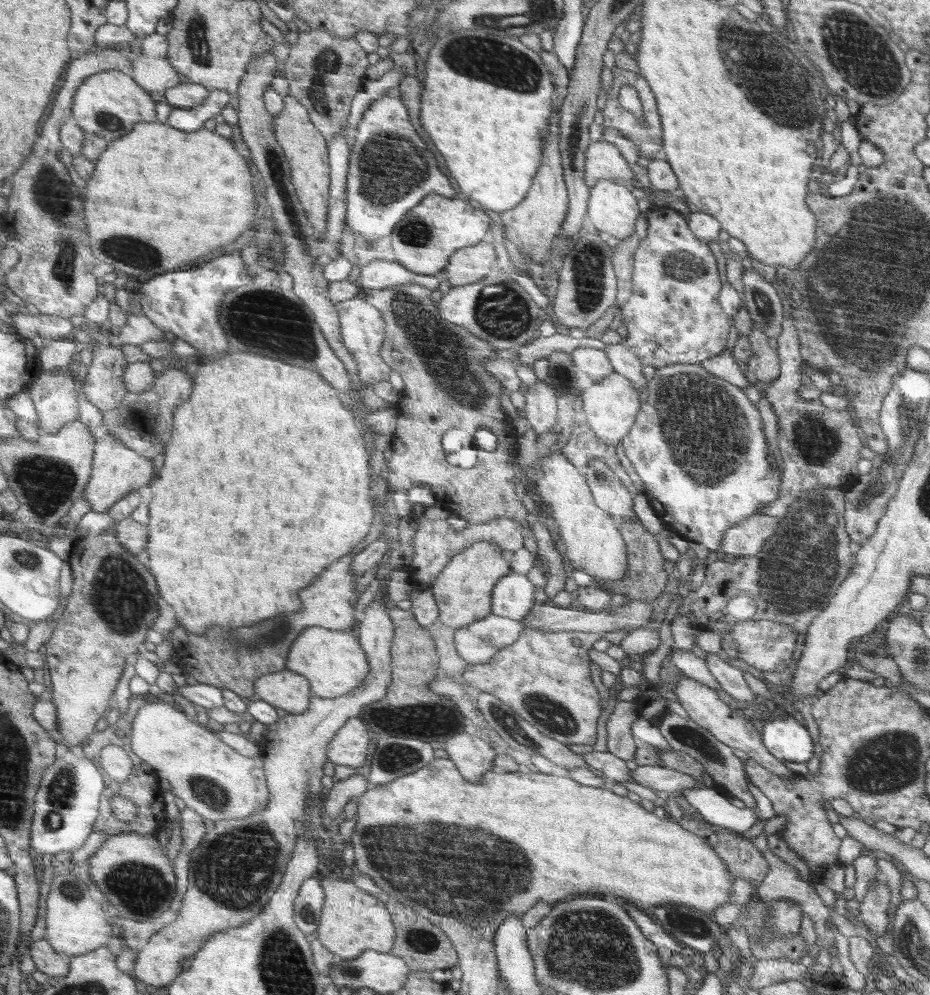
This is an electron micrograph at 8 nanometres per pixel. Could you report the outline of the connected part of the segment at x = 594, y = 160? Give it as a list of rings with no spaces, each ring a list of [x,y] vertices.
[[[602,139],[591,142],[586,149],[586,184],[592,188],[597,181],[626,180],[632,178],[633,172],[628,168],[628,162],[620,156],[618,148]]]

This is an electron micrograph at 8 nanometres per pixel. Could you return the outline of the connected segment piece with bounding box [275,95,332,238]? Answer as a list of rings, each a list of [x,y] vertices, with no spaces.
[[[289,95],[286,97],[286,110],[281,110],[276,118],[276,139],[284,148],[286,158],[293,166],[293,185],[297,186],[297,195],[301,199],[302,206],[306,209],[309,221],[315,230],[315,237],[328,235],[328,214],[330,213],[330,186],[332,182],[332,168],[329,166],[328,141],[313,126],[309,111],[298,102],[298,99]]]

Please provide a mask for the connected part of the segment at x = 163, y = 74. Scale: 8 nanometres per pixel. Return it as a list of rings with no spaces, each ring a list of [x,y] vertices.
[[[141,56],[133,63],[133,77],[149,92],[166,93],[182,83],[179,70],[167,58]]]

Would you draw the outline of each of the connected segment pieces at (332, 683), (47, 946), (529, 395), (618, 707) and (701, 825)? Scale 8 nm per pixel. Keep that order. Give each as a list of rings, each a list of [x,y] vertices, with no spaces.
[[[309,627],[304,632],[293,642],[285,668],[305,675],[311,683],[312,694],[322,698],[337,698],[358,690],[360,682],[365,682],[370,674],[370,662],[350,629],[339,631]]]
[[[45,938],[33,943],[31,957],[40,971],[52,975],[55,979],[68,976],[72,969],[72,957],[58,953]]]
[[[538,379],[534,386],[528,386],[526,390],[526,420],[530,428],[536,431],[538,436],[552,432],[555,424],[555,417],[558,414],[557,394],[546,382]]]
[[[620,701],[615,705],[606,725],[608,752],[625,761],[635,756],[639,742],[631,728],[639,717],[634,701]]]
[[[684,811],[682,812],[682,820],[680,820],[682,828],[685,828],[686,831],[693,832],[694,835],[701,836],[702,839],[709,840],[710,844],[713,844],[715,850],[717,850],[717,854],[726,862],[726,867],[730,868],[730,872],[733,872],[737,879],[745,879],[754,885],[754,894],[751,895],[749,902],[741,908],[741,916],[746,919],[748,911],[760,900],[757,891],[766,875],[768,875],[768,861],[764,859],[763,855],[750,840],[743,837],[744,833],[736,833],[736,831],[718,827],[717,825],[706,822],[704,818],[698,819],[694,815],[686,815]]]

